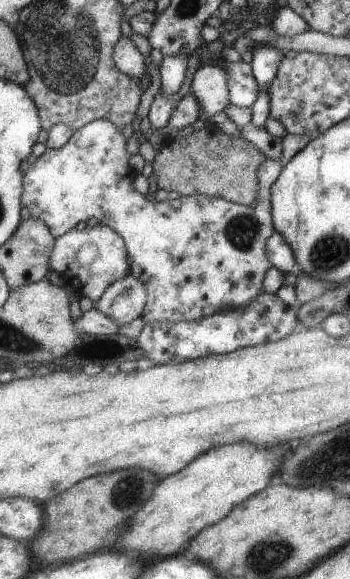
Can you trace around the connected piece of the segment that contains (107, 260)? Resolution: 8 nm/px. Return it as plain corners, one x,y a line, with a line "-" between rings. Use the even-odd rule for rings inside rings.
100,223
93,228
86,227
86,230
74,228
55,239
55,245
49,258
49,265
52,271
56,271
62,276
65,286
72,287
82,297
88,296
93,301
94,306
108,286
121,279
124,275
130,274
130,262
128,261
124,239
117,232
-
86,242
91,242
98,246
98,258
92,264
88,264
88,266
80,266
78,260
76,260
76,252

